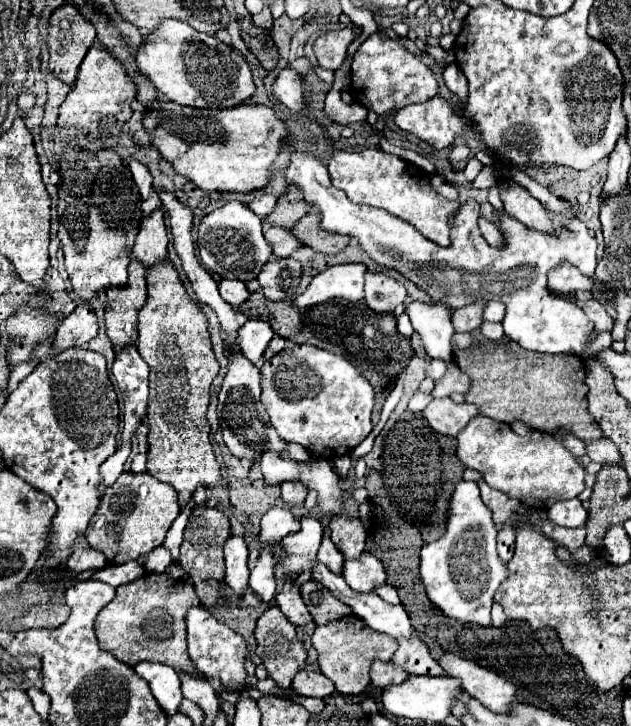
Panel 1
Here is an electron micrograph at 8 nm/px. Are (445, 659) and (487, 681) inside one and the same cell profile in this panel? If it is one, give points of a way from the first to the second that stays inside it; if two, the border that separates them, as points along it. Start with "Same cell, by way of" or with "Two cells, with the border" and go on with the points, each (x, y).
Same cell, by way of (467, 676)

